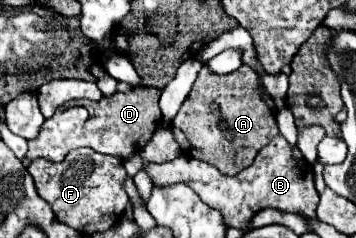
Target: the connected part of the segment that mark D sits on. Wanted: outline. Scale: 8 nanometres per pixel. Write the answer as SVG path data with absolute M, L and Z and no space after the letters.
M131 88L129 92L115 92L113 96L103 96L97 102L91 100L71 100L63 106L67 106L65 110L57 110L53 114L53 118L43 122L41 134L29 142L29 152L27 152L27 160L35 160L35 158L47 158L51 162L61 162L71 150L87 146L93 148L95 152L101 154L111 154L117 156L121 160L125 160L127 156L141 152L141 148L149 142L149 138L153 136L153 132L157 130L159 122L161 122L161 110L159 110L159 88Z

